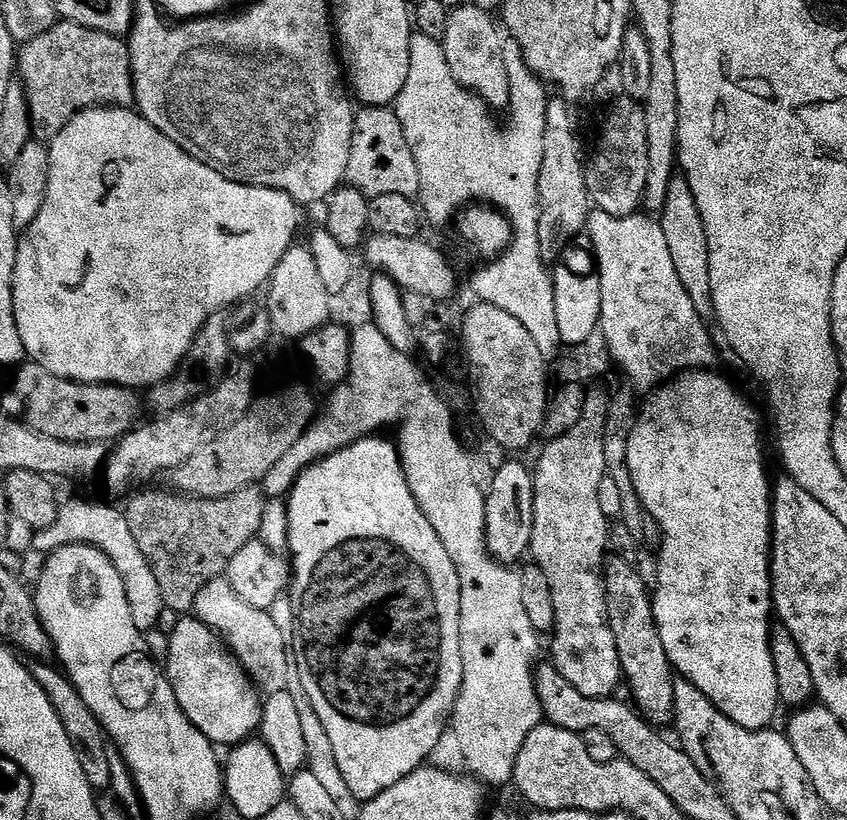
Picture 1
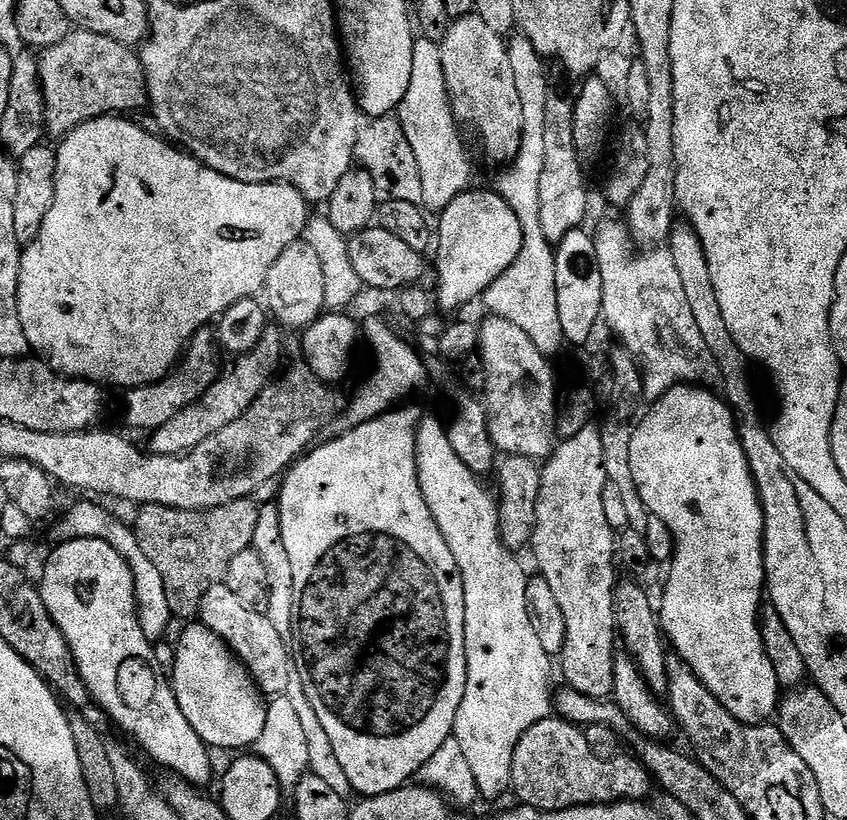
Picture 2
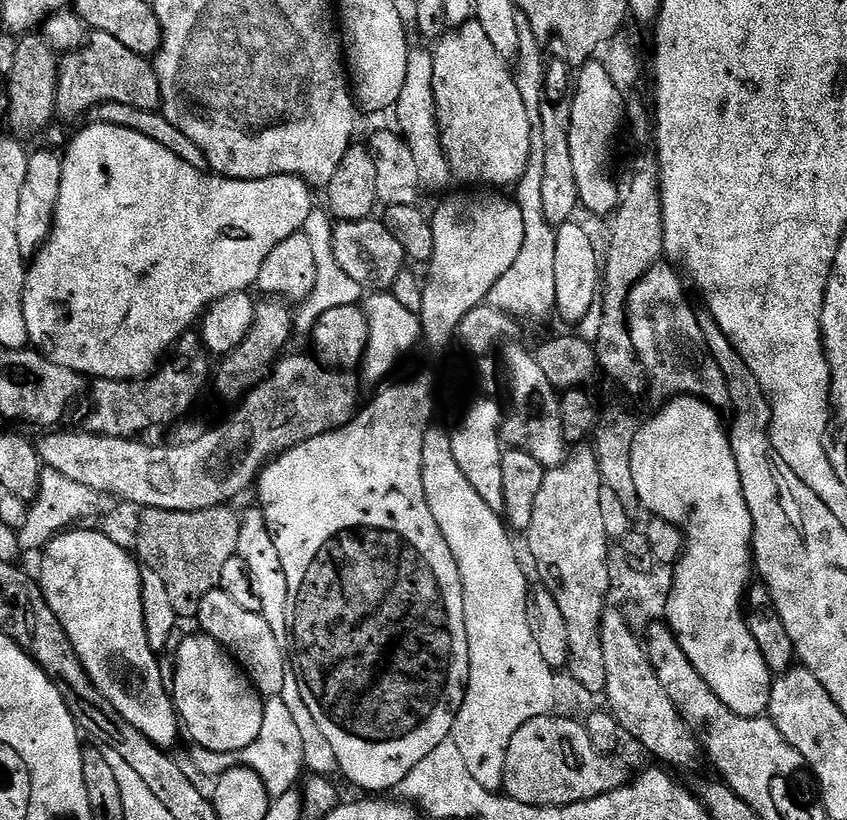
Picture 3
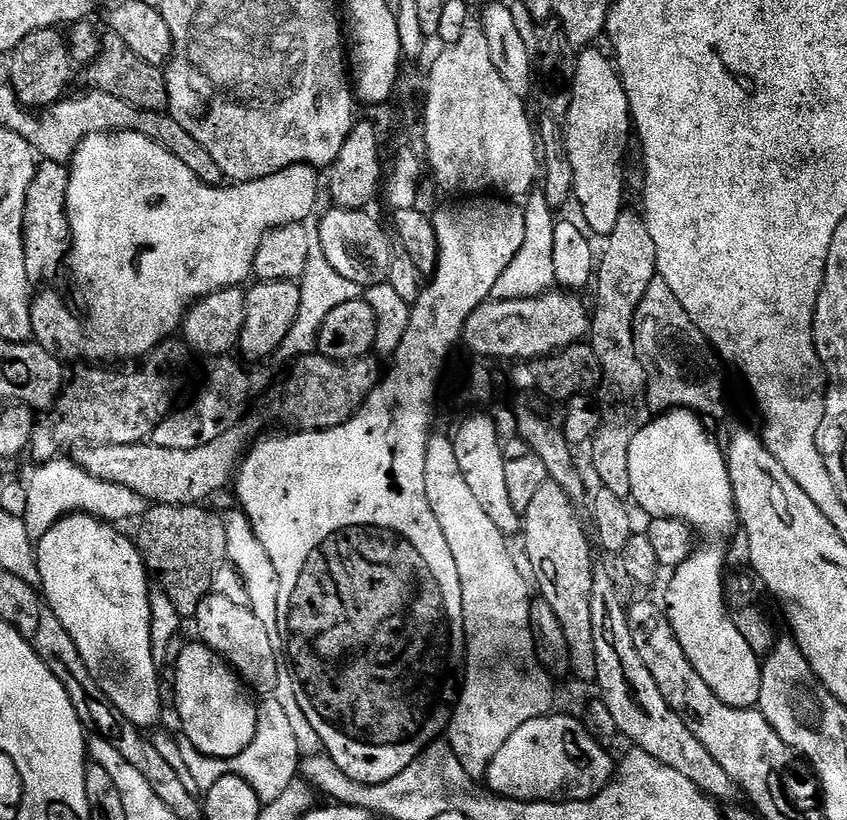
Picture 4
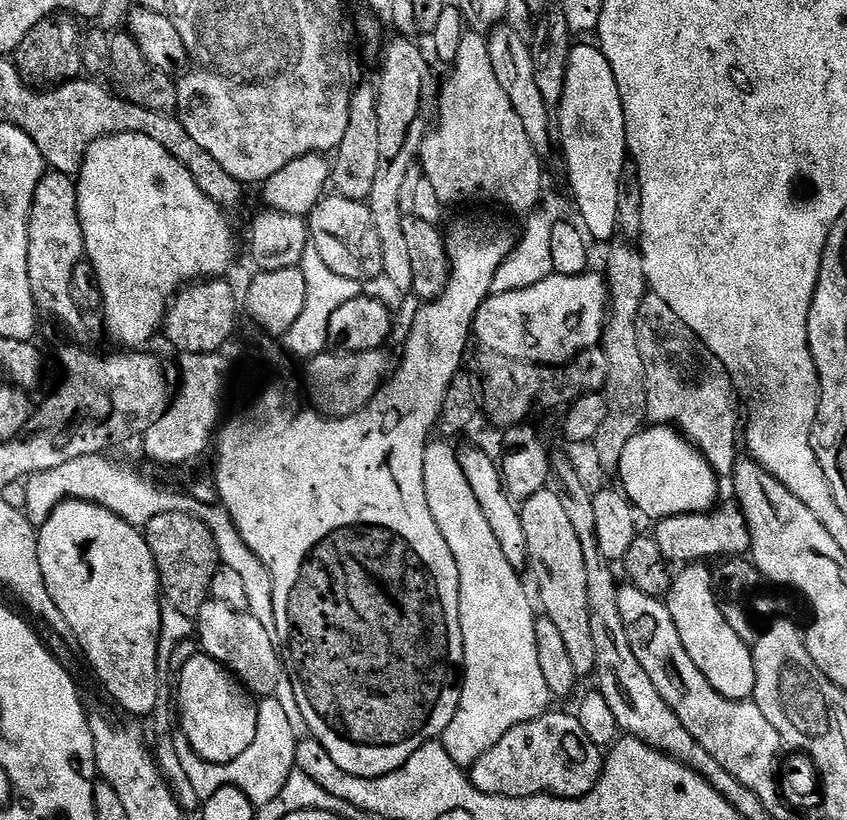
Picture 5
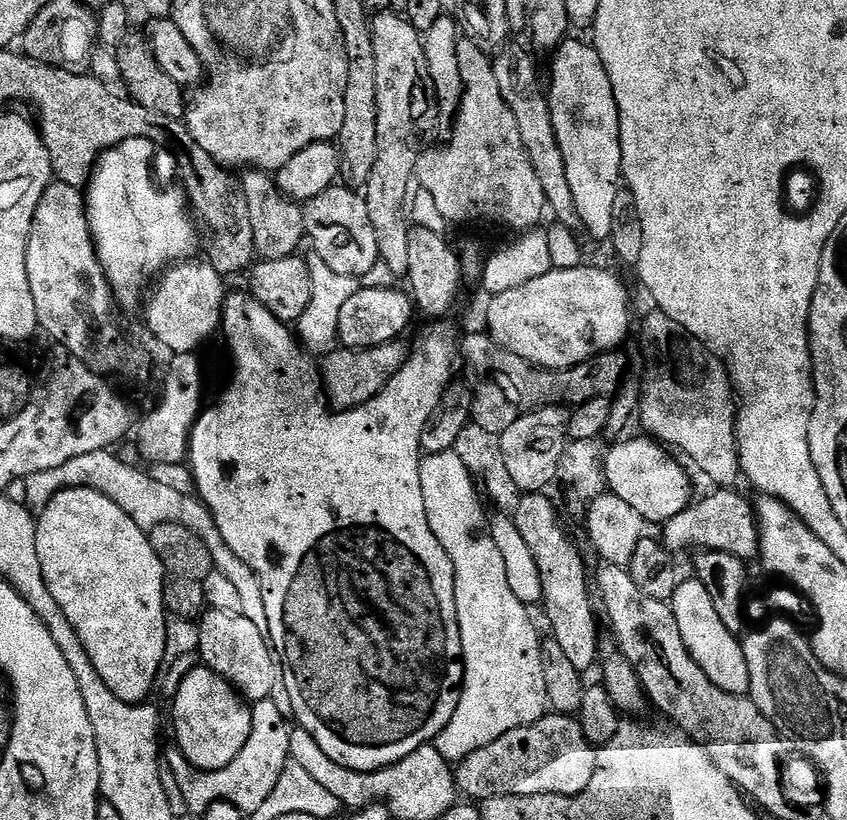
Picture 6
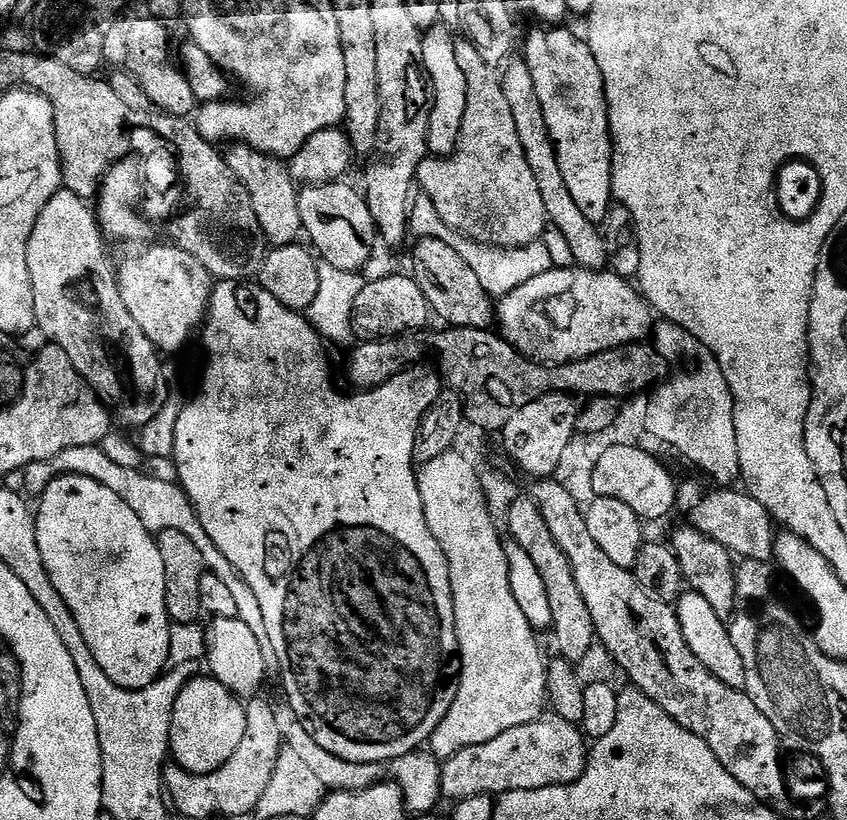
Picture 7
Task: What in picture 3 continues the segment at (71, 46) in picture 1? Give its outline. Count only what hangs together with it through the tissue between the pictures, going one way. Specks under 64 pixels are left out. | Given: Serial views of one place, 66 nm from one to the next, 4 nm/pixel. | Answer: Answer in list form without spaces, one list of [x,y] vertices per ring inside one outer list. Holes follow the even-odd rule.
[[[92,32],[83,48],[76,52],[67,53],[61,59],[60,73],[58,74],[58,98],[56,99],[56,115],[68,120],[76,120],[84,116],[88,111],[99,109],[101,104],[125,104],[134,106],[138,110],[161,111],[160,87],[158,86],[158,74],[153,61],[146,56],[134,54],[118,38],[110,38],[110,34]]]

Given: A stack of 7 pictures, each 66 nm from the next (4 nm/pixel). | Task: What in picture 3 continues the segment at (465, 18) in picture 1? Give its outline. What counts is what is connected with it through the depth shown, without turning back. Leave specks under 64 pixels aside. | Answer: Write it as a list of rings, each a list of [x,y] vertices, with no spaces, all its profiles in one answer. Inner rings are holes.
[[[473,18],[465,22],[462,26],[452,28],[438,41],[434,48],[432,58],[432,69],[434,70],[434,92],[436,94],[436,120],[440,124],[440,141],[444,147],[444,153],[448,159],[448,166],[452,170],[453,177],[458,181],[461,180],[461,185],[464,186],[491,186],[496,190],[507,189],[509,186],[519,184],[520,180],[526,174],[526,168],[532,157],[532,129],[534,127],[533,113],[522,102],[522,97],[518,92],[516,78],[513,69],[510,67],[509,61],[499,56],[498,50],[494,48],[493,42],[490,42],[489,35],[482,30],[479,22]]]

